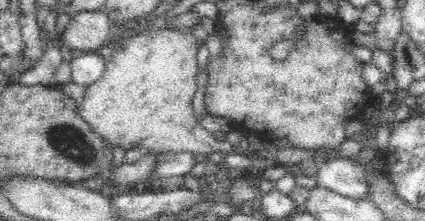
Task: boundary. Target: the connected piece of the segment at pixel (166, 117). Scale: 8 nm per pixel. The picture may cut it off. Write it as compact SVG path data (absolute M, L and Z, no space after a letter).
M188 27L182 30L150 28L127 39L120 49L112 51L111 56L105 59L102 77L87 86L84 97L76 105L76 112L94 134L98 134L102 140L108 142L112 150L121 147L125 153L137 148L141 153L148 154L172 152L190 152L194 155L214 152L240 154L242 147L232 148L226 140L219 142L214 139L212 134L196 123L194 118L192 97L196 91L196 74L200 72L196 60L200 44Z

